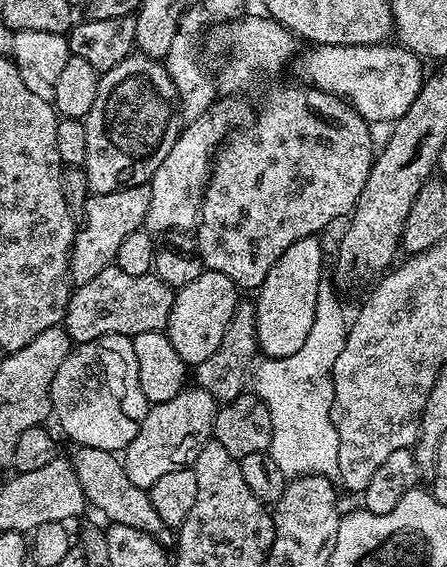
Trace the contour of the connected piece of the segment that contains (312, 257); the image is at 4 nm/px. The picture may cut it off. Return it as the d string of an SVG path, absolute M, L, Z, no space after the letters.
M307 236L294 242L294 246L290 246L290 250L286 250L286 254L282 254L282 258L274 262L274 266L270 266L270 274L266 274L262 286L255 289L256 342L259 351L269 360L286 358L296 353L302 347L302 342L306 342L306 334L310 334L310 326L314 324L314 310L318 302L316 291L318 282L322 279L324 266L324 248L318 241L316 236Z

